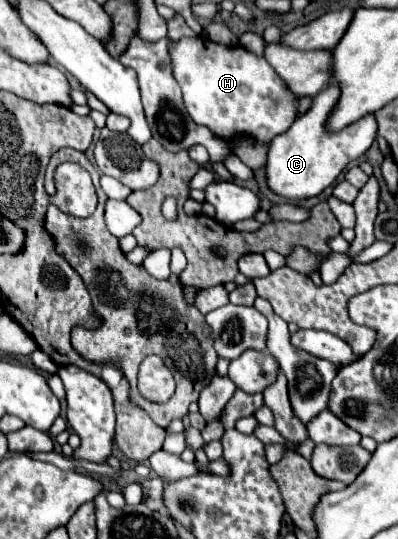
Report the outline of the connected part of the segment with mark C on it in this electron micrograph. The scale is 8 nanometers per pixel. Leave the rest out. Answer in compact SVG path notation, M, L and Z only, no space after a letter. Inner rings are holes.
M326 87L314 97L314 103L306 115L296 119L292 127L280 135L276 135L270 141L268 147L268 161L266 161L266 183L270 191L276 195L290 199L290 201L302 201L320 195L326 187L330 187L336 177L346 169L348 163L360 159L376 139L376 121L374 115L362 117L358 123L352 123L344 127L338 133L328 133L324 123L336 103L340 91L336 87Z

